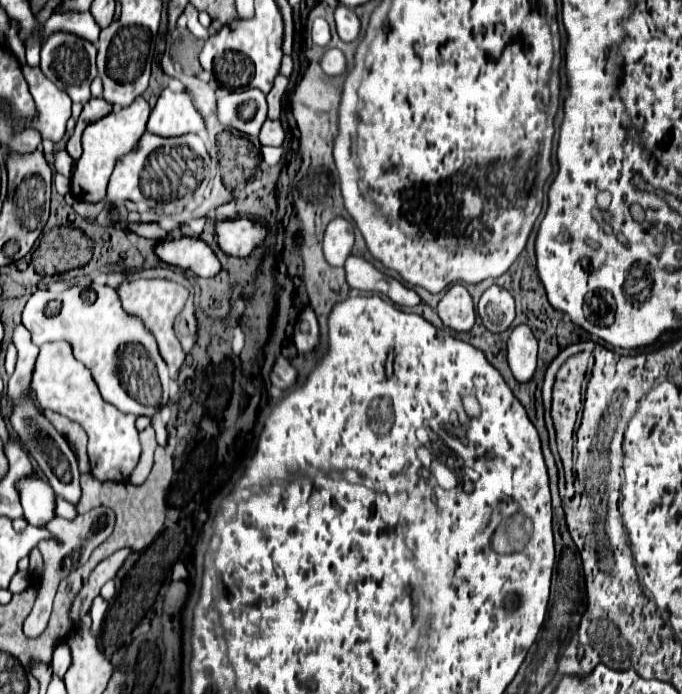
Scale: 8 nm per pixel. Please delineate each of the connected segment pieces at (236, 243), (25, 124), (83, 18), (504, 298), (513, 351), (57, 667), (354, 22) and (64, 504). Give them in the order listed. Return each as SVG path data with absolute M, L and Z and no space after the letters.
M250 219L216 223L216 243L226 255L248 257L266 237L266 227Z
M24 65L22 71L36 103L36 115L28 119L12 119L12 125L16 131L36 129L42 135L42 141L50 139L52 143L58 143L66 133L72 101L64 91L60 91L52 81L44 77L40 67Z
M62 11L62 13L54 13L46 21L46 25L44 25L44 39L50 33L54 33L54 31L76 33L76 35L88 39L90 43L96 43L100 27L96 25L96 21L92 19L90 13L84 13L84 11Z
M492 285L478 301L478 315L490 333L504 333L514 321L514 297L506 289Z
M518 325L508 339L508 365L518 383L528 383L536 369L538 343L528 325Z
M62 644L54 650L52 671L54 671L58 677L64 677L66 667L70 667L70 649L66 644Z
M338 5L334 11L334 21L336 21L336 31L342 41L354 41L360 33L360 21L356 13L344 5Z
M56 497L56 513L58 513L60 517L66 517L66 519L74 519L74 517L76 517L74 505L68 503L66 499L60 499L60 497Z

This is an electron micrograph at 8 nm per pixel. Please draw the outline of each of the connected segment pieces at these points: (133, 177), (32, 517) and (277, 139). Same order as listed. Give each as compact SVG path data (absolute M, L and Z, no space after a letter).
M144 133L136 151L130 151L128 155L120 157L116 161L114 173L110 177L108 187L108 201L144 201L144 195L140 191L140 171L146 165L150 153L158 151L162 145L174 147L174 143L182 137L158 137L152 133Z
M40 477L20 479L20 483L16 483L16 491L30 525L44 527L54 517L54 491L46 481Z
M266 119L264 125L262 125L262 129L260 129L258 141L260 141L260 145L280 147L282 141L284 141L284 129L282 129L280 121L270 121L270 119Z

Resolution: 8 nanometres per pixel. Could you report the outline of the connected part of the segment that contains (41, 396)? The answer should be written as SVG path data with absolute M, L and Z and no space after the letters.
M54 341L40 347L30 389L40 409L52 409L84 427L88 435L88 457L92 463L92 475L96 479L120 483L128 479L140 457L140 441L134 427L136 415L126 415L102 399L98 385L90 377L90 371L82 363L76 363L66 341Z

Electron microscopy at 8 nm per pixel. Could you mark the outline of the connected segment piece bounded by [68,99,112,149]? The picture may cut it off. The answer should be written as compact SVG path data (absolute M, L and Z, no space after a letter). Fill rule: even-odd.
M90 99L86 105L84 105L84 109L82 109L82 115L80 115L80 119L76 121L76 129L74 129L74 135L70 137L70 145L68 145L68 149L70 147L78 147L80 145L80 135L82 135L82 131L86 129L86 125L90 125L90 123L94 123L94 121L98 121L98 119L102 119L104 115L108 115L112 111L112 105L108 105L104 99Z

